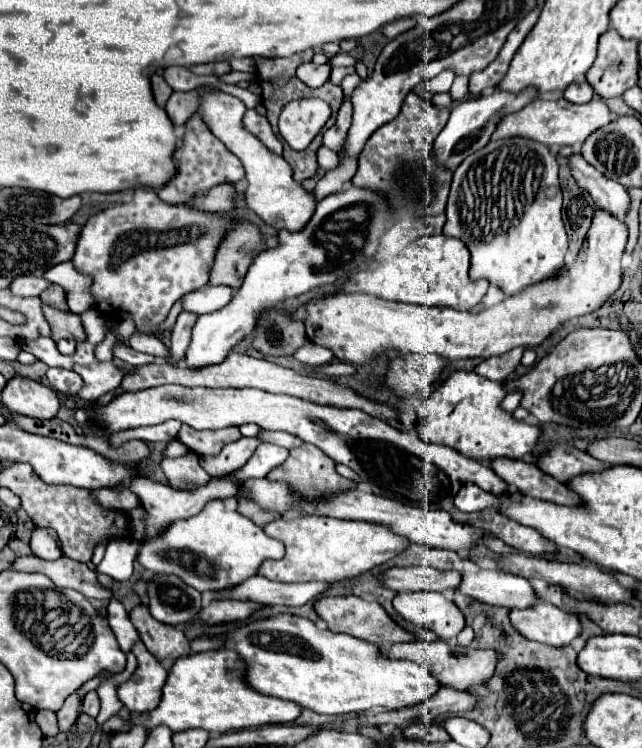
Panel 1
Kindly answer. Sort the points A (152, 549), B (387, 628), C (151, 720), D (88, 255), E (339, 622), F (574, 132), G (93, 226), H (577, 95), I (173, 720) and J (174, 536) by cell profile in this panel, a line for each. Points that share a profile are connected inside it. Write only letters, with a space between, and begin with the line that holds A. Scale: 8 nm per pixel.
A J
B E
C I
D G
F
H

